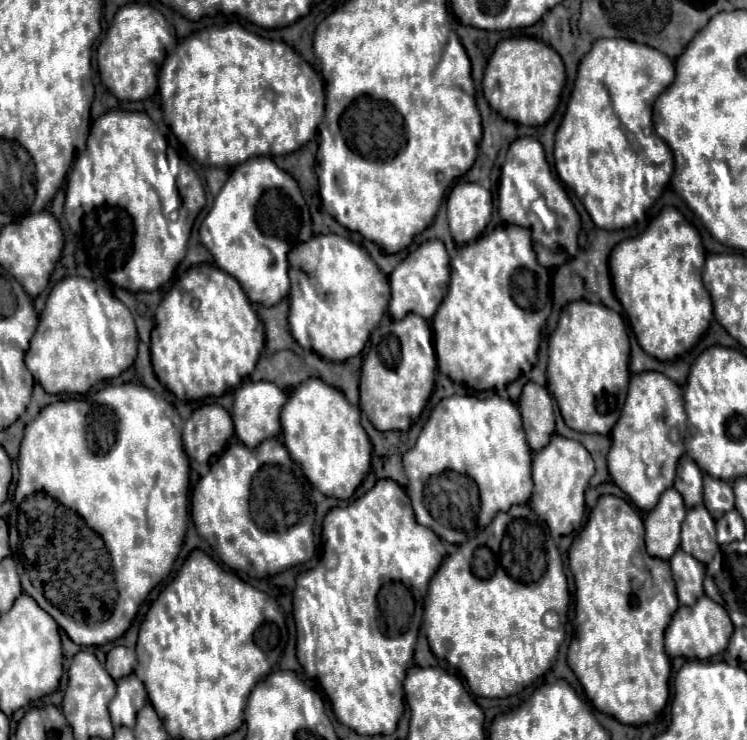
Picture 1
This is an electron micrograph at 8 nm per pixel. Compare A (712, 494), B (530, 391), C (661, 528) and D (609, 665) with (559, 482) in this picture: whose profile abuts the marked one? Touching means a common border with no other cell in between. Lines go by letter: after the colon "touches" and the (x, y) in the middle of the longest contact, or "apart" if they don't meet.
A: apart
B: touches (546, 444)
C: apart
D: touches (584, 522)

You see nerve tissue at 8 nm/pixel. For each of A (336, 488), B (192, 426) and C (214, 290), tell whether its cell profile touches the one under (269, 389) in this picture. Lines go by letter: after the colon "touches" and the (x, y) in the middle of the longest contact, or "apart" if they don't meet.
A: touches (279, 415)
B: touches (232, 423)
C: touches (240, 384)

